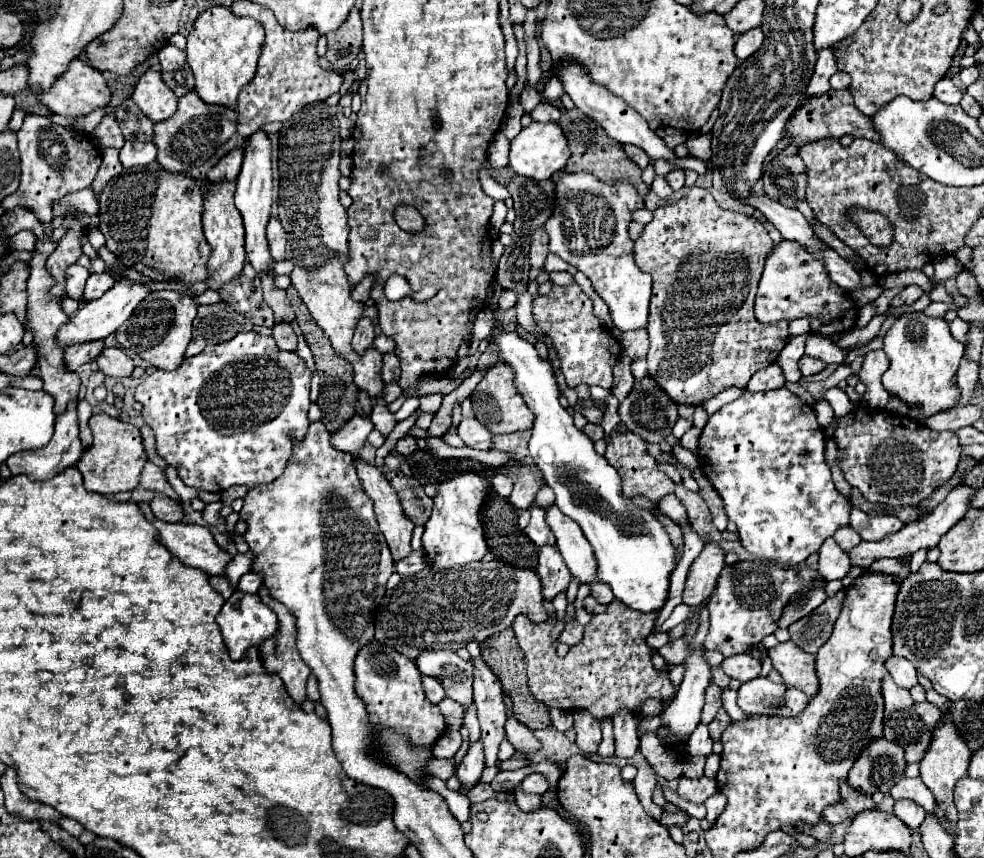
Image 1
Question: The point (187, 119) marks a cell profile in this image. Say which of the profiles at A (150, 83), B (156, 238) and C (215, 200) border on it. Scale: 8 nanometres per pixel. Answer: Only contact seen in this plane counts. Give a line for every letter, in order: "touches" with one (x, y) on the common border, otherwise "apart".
A: touches (171, 115)
B: touches (170, 171)
C: apart

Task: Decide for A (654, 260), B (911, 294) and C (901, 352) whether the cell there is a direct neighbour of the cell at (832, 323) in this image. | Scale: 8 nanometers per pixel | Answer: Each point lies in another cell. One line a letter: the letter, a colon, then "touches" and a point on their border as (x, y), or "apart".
A: touches (756, 294)
B: apart
C: apart

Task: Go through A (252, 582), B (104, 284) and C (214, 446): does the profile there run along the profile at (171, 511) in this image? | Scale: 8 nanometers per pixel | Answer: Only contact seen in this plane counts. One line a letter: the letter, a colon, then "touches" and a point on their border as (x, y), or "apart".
A: apart
B: apart
C: apart

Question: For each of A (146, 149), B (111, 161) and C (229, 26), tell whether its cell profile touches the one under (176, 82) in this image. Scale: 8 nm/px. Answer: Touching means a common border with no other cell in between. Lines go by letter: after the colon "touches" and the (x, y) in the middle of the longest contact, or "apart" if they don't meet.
A: apart
B: apart
C: touches (190, 70)

